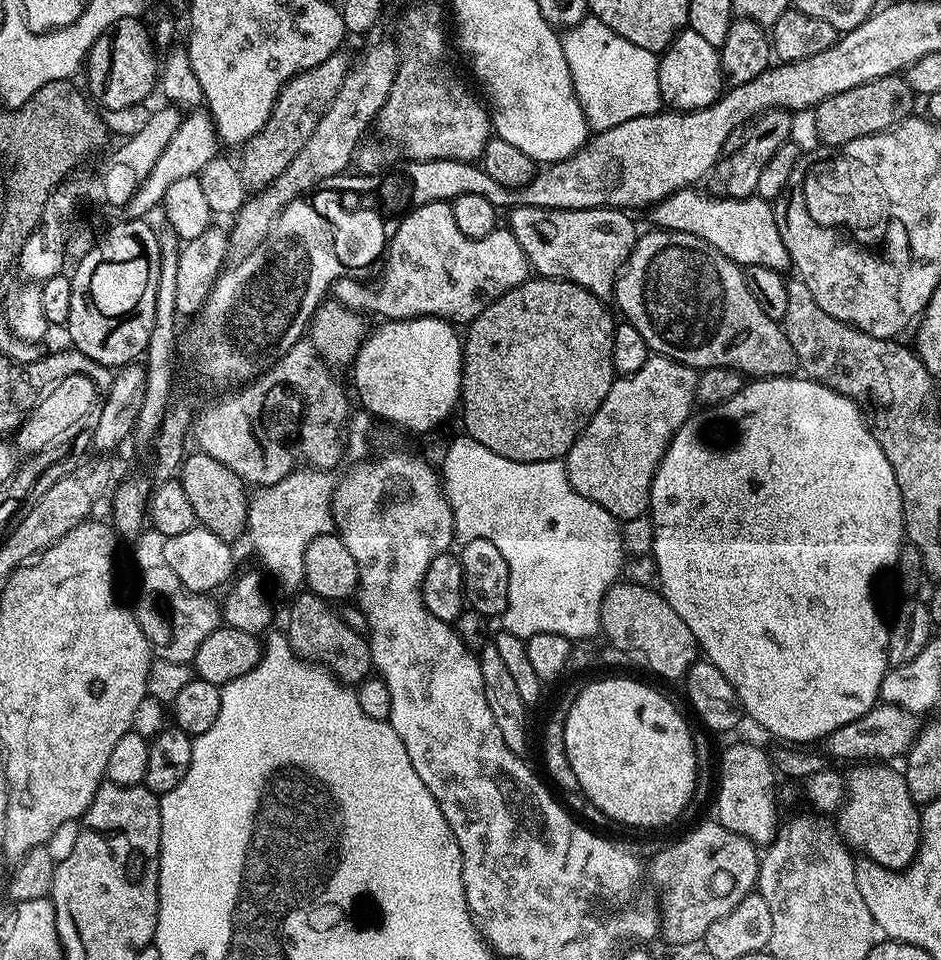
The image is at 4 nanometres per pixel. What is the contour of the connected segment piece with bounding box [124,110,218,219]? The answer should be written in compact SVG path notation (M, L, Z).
M194 110L187 113L181 119L178 130L174 132L174 137L170 138L170 142L166 144L166 149L162 150L160 158L154 164L154 170L146 176L142 186L135 191L134 198L124 206L125 217L127 219L143 219L149 215L148 212L155 207L157 209L163 201L166 190L174 182L181 178L199 175L202 167L213 160L218 154L216 144L218 145L216 126L207 111Z

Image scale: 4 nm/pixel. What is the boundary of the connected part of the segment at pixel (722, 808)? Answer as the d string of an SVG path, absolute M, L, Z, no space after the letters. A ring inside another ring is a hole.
M732 744L720 760L720 785L716 788L715 819L726 830L742 834L751 844L767 846L776 838L776 780L774 760L756 744Z

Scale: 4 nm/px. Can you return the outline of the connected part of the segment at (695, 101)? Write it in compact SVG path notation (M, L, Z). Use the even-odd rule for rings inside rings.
M685 27L683 32L678 33L675 40L664 49L659 62L660 99L669 109L693 112L720 99L722 95L720 53L693 28Z

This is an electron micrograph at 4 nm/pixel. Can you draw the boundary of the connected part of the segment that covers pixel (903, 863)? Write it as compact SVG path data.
M872 762L853 768L846 783L844 807L838 813L838 831L844 843L883 868L907 868L920 849L921 809L912 801L903 771Z

